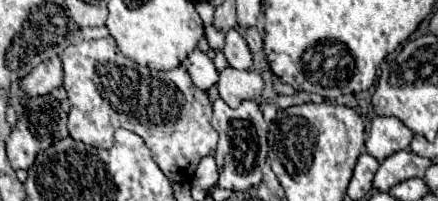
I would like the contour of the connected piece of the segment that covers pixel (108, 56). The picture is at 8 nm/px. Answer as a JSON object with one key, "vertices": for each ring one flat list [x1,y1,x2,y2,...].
{"vertices":[[110,35,104,39,76,41,64,49,60,59,64,69,64,89,70,101,68,133,72,139,88,143,92,147,106,149,112,145,112,135,116,129,128,129,146,141,148,149,152,151,152,159,172,183,190,183,190,177,194,177,194,169,198,167,198,161,202,161,208,155,214,155,218,133,210,125,212,103,204,91,194,87,184,67,174,67,170,71,142,67,136,61,124,57]]}

